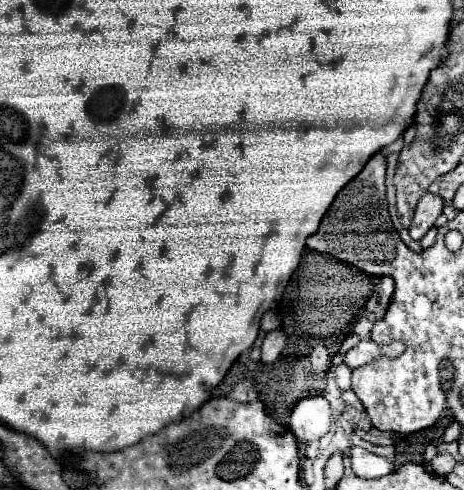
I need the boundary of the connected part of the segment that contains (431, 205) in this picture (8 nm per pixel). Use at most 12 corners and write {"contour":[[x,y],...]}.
{"contour":[[423,195],[409,235],[419,241],[443,213],[443,199]]}

